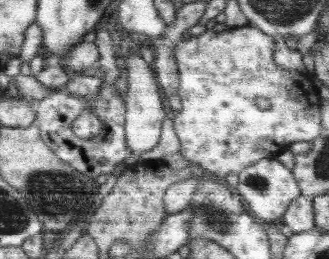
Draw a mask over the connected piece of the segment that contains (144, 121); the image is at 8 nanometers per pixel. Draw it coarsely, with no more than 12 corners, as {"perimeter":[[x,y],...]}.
{"perimeter":[[124,59],[123,126],[133,156],[156,146],[169,110],[151,65]]}

